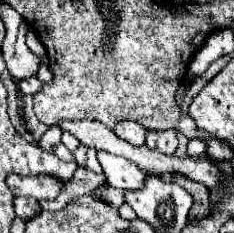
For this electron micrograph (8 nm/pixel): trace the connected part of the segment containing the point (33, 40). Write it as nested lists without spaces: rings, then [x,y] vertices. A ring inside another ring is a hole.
[[[27,30],[27,46],[39,56],[39,60],[41,62],[47,62],[47,56],[45,56],[45,46],[43,46],[43,42],[39,40],[39,36],[37,34],[33,34],[33,30]]]

